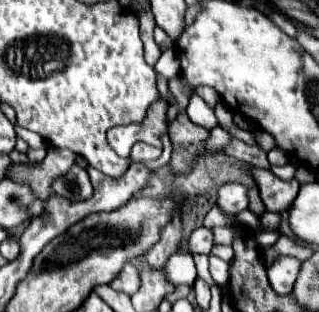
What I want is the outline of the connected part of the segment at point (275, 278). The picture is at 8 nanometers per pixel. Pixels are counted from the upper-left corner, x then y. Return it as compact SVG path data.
M280 257L276 263L268 267L268 279L272 289L278 295L288 295L292 291L292 285L296 281L296 275L300 271L300 261L292 257Z

